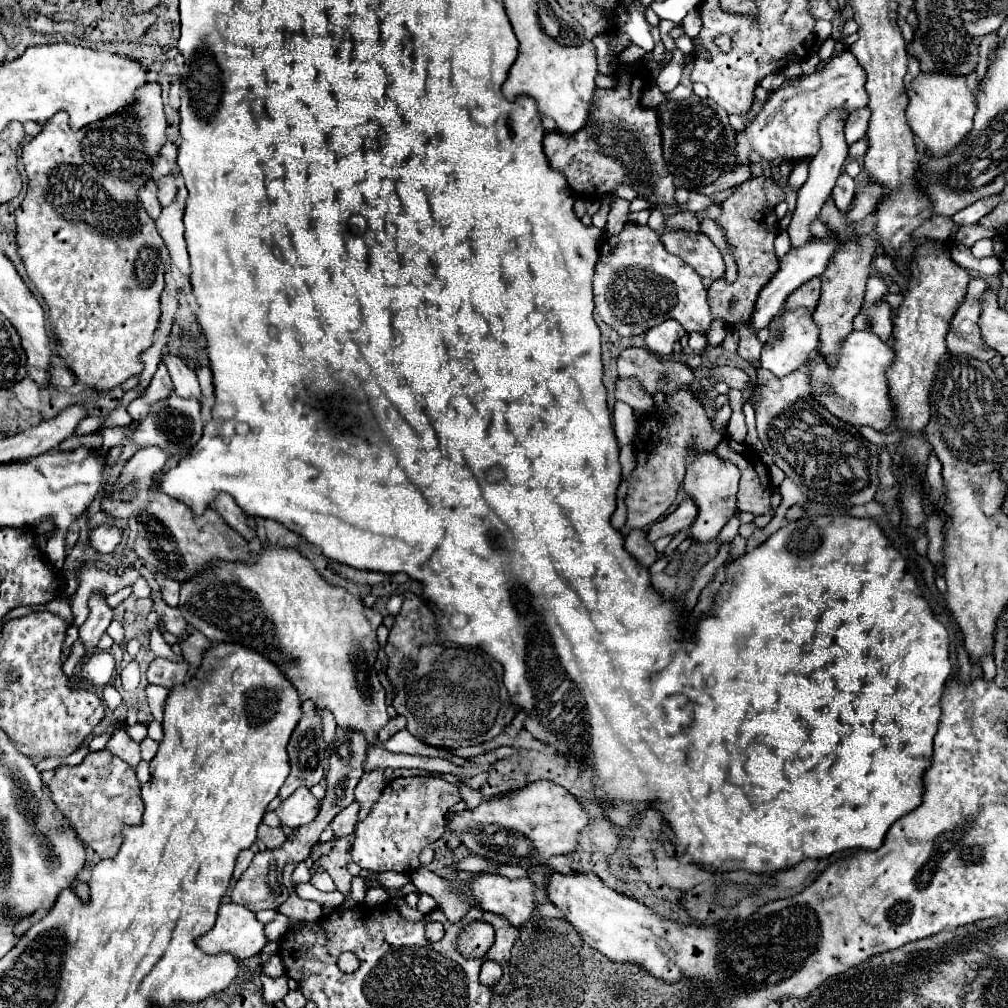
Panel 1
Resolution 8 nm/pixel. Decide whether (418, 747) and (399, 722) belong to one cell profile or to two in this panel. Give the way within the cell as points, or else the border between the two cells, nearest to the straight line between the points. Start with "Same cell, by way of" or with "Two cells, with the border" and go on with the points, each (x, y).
Two cells, with the border (377, 739), (381, 741), (381, 743), (384, 743), (385, 741), (388, 741), (393, 735), (395, 735), (397, 731), (401, 731), (401, 729), (406, 728)

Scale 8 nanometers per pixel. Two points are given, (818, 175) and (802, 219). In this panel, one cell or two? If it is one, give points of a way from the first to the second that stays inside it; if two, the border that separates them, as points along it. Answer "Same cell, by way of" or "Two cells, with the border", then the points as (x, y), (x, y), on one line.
Same cell, by way of (809, 197)

